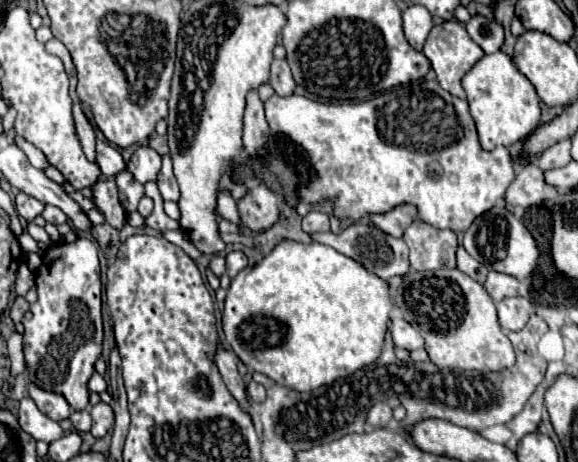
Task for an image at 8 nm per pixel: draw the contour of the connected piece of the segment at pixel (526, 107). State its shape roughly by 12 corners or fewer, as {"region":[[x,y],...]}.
{"region":[[505,52],[463,76],[483,150],[539,124],[539,96]]}

